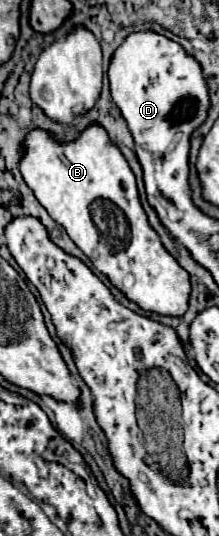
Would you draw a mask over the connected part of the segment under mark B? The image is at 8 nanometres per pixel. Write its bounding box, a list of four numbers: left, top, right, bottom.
[18,123,190,317]

